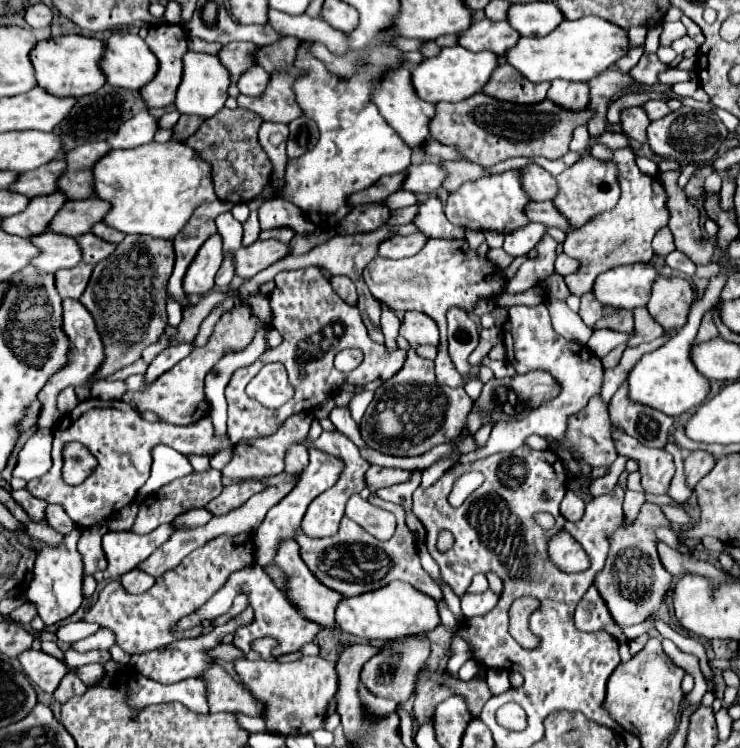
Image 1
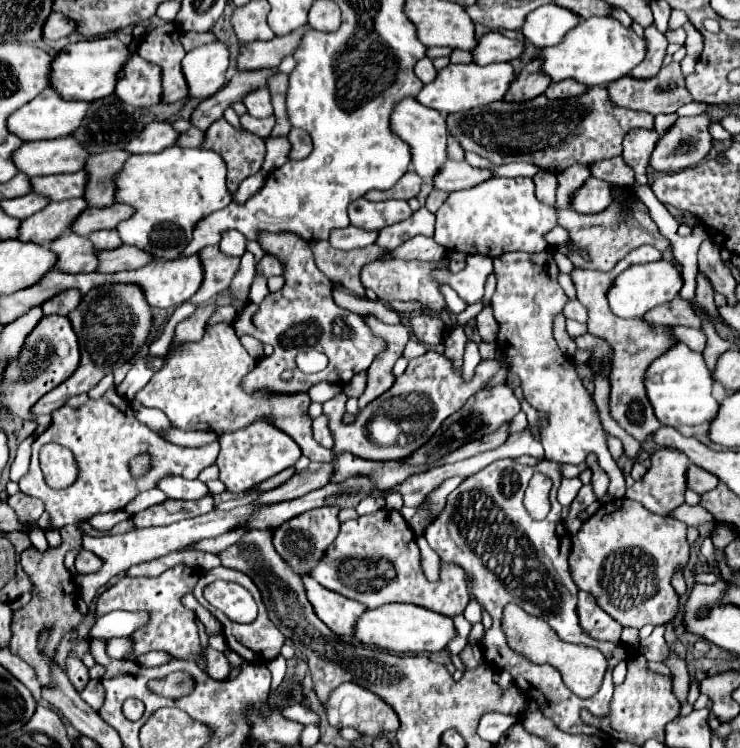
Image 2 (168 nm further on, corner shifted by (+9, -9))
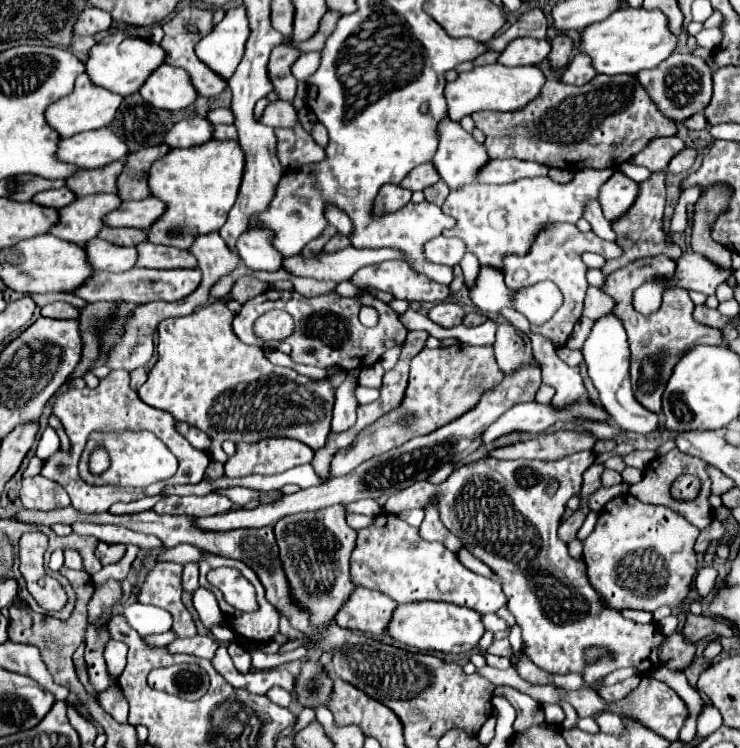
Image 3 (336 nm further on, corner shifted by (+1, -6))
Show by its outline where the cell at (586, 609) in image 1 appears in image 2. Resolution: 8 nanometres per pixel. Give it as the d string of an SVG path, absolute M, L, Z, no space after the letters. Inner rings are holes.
M579 592L579 604L577 604L577 612L579 612L579 622L583 626L583 630L587 630L593 638L599 640L611 640L611 642L621 642L621 624L615 622L607 612L603 612L595 600L595 596L591 596L589 592Z

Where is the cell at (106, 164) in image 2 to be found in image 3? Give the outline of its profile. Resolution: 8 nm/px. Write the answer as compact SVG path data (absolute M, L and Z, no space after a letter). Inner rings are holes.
M155 145L155 147L143 149L143 151L127 153L123 171L119 175L119 191L117 191L117 195L123 201L145 199L149 195L149 187L147 187L149 167L151 167L151 163L155 159L159 159L167 151L169 151L167 145Z

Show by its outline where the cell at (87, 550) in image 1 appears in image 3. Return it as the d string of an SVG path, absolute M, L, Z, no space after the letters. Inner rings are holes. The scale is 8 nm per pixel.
M99 543L95 549L95 557L103 563L103 565L111 565L117 563L125 553L123 545L107 545L107 543Z

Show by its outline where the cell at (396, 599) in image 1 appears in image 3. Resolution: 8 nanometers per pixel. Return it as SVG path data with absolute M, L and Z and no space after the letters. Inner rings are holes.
M405 603L397 605L395 615L391 615L391 623L387 625L387 633L407 645L421 651L447 651L447 653L469 653L477 647L483 637L481 615L469 611L467 607L451 605L451 603Z

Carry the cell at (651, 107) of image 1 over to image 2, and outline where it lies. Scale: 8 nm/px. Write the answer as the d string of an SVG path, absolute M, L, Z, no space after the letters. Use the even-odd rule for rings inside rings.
M661 114L661 116L655 116L655 130L663 136L677 122L677 118L679 118L677 114L667 114L667 116Z

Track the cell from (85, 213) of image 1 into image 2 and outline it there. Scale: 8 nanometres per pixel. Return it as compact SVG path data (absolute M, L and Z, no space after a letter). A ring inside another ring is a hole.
M115 204L109 208L87 208L71 226L73 232L89 236L97 230L113 230L119 222L131 218L135 214L133 206L127 204Z

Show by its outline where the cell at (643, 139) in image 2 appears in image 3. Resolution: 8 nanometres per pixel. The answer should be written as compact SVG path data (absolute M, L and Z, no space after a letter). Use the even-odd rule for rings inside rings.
M677 135L651 139L651 143L647 143L647 147L643 151L639 151L639 155L633 155L629 159L629 163L647 167L651 173L657 173L657 171L663 171L667 167L667 163L671 161L671 157L677 155L683 147L685 147L685 143Z

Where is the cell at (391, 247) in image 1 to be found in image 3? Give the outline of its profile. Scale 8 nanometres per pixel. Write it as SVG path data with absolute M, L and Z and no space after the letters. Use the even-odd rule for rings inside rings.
M443 235L431 239L425 243L423 253L429 261L439 263L439 265L457 265L461 261L461 257L465 255L465 245L461 243L461 239L447 239Z

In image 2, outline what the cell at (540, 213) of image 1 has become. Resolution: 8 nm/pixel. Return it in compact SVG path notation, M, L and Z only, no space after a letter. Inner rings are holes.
M631 194L627 198L613 200L613 204L599 214L585 216L585 214L577 214L575 210L559 210L559 226L569 230L571 242L579 248L585 248L591 256L591 260L585 262L583 258L571 254L569 258L577 268L611 270L623 256L627 256L631 250L643 244L651 244L661 252L665 252L671 246L669 240L659 232L657 224L651 220L647 206L637 196L631 196Z

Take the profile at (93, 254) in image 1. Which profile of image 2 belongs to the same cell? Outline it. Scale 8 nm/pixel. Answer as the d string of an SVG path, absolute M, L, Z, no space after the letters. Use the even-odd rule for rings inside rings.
M123 244L115 250L101 250L99 258L103 258L103 266L99 266L99 272L119 272L119 270L135 270L141 266L147 266L155 260L153 254L139 250L135 246Z

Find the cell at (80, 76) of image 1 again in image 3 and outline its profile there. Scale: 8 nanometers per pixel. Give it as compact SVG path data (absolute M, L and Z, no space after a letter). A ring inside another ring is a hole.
M113 33L91 47L89 59L85 63L85 73L97 87L103 87L111 93L125 97L135 93L145 83L151 71L155 71L155 67L163 63L163 57L165 57L165 51L151 41L129 37L123 33Z

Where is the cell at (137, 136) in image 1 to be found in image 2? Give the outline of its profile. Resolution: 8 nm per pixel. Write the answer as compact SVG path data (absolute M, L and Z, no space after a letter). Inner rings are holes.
M151 122L145 126L139 138L127 142L125 150L131 154L147 154L147 152L161 152L169 146L175 146L181 132L171 126L171 122Z

